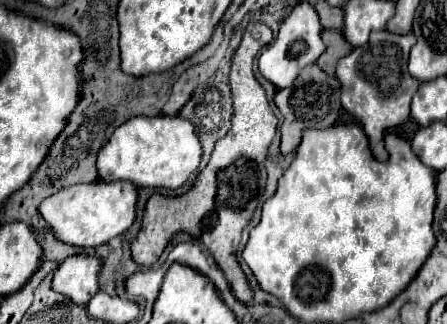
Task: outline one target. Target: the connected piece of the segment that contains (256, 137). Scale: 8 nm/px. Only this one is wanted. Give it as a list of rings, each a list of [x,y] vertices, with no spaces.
[[[251,22],[247,26],[243,40],[233,54],[233,66],[227,80],[231,88],[231,100],[233,100],[231,130],[227,132],[227,136],[215,142],[209,164],[199,172],[189,192],[177,198],[153,194],[147,200],[141,230],[135,242],[131,244],[133,260],[141,266],[151,266],[159,260],[173,234],[189,232],[193,238],[199,238],[207,246],[217,266],[223,270],[233,294],[245,304],[253,300],[253,292],[237,262],[237,246],[243,228],[253,218],[259,194],[265,190],[265,182],[267,182],[265,158],[277,130],[277,118],[267,104],[265,90],[253,76],[253,60],[257,52],[271,40],[273,34],[269,26],[261,22]]]

